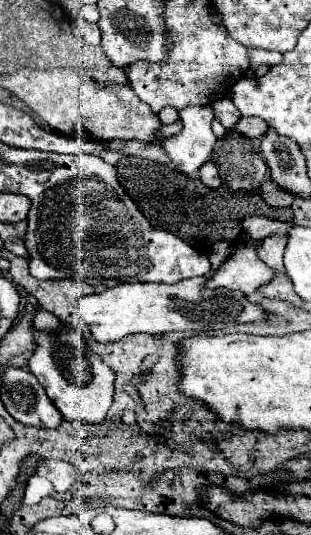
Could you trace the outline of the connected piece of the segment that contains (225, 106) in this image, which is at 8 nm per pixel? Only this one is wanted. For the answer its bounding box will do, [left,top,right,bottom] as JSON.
[213,98,241,128]

